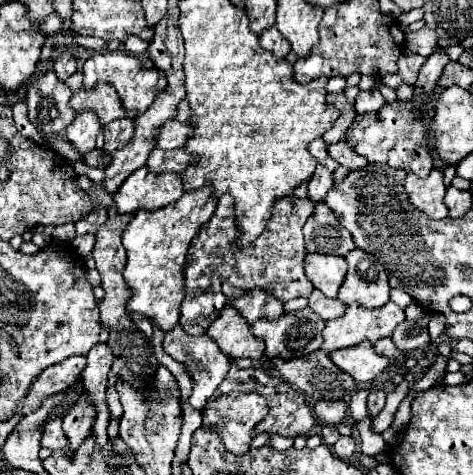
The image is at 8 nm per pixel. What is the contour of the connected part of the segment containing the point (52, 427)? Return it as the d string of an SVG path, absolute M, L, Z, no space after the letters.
M56 415L44 425L44 435L42 435L42 447L48 449L64 449L68 445L66 433L62 431L62 415Z

